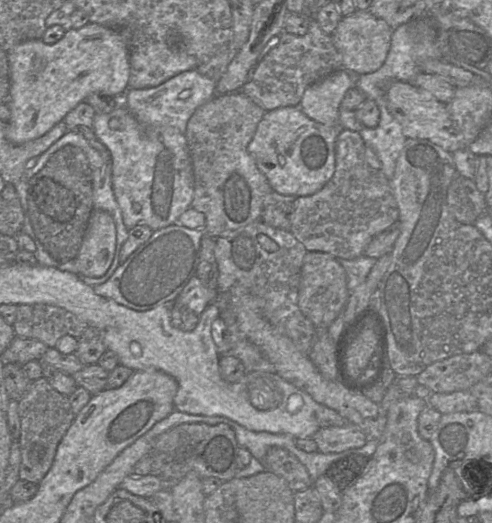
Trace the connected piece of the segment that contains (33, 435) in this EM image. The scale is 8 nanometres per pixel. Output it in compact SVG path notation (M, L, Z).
M45 378L31 381L25 394L19 400L21 450L19 479L39 484L52 466L57 447L74 420L74 414L67 396L56 391Z

